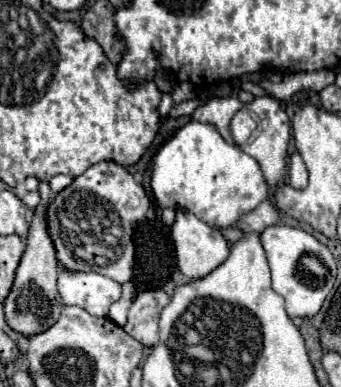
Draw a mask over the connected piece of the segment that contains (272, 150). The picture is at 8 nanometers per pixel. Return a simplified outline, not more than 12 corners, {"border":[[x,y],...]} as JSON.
{"border":[[272,97],[242,109],[262,131],[242,149],[258,161],[268,185],[284,179],[290,119]]}

